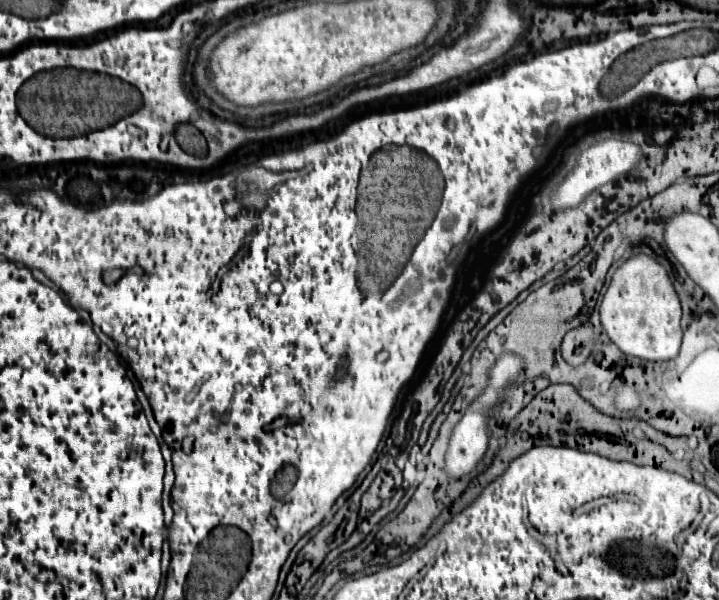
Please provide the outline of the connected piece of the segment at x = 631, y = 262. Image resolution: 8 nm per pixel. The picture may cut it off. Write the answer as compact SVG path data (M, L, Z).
M632 255L614 271L600 305L600 319L610 341L626 355L646 361L668 361L680 351L680 309L672 309L672 299L668 299L666 269L650 255Z

